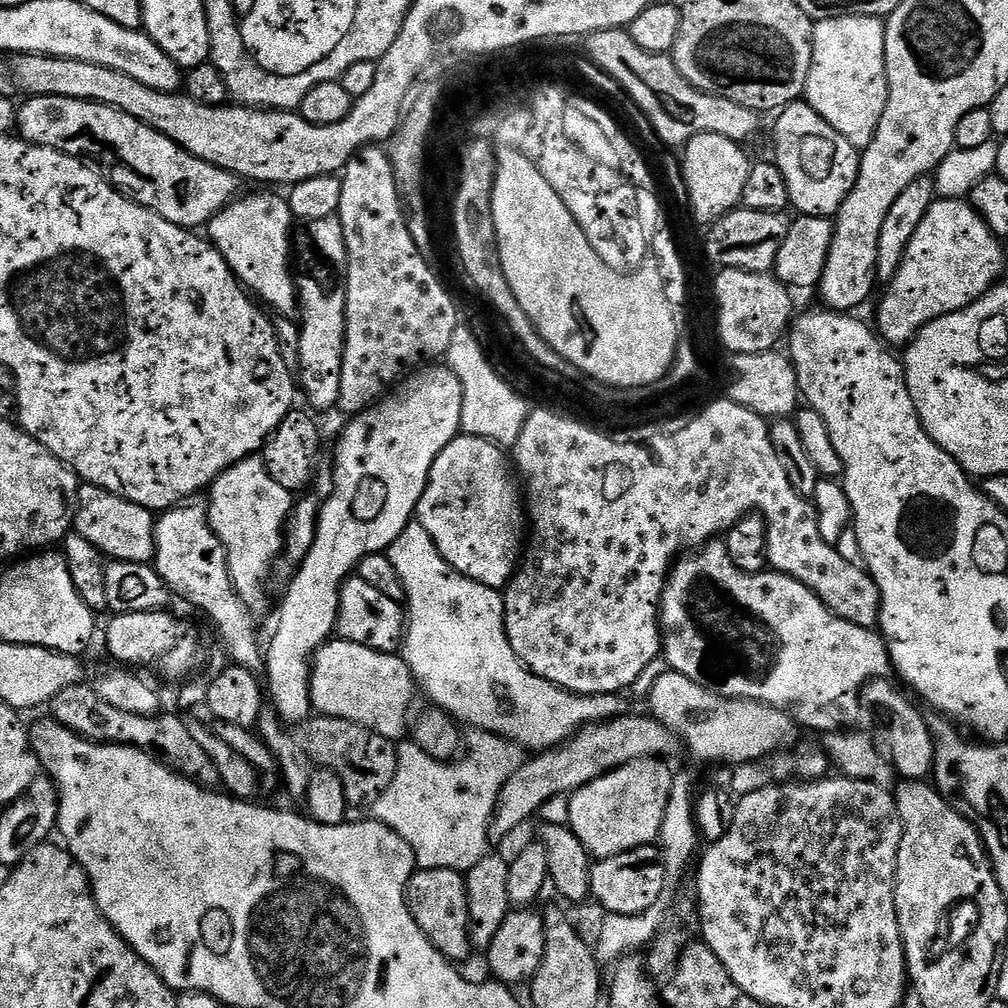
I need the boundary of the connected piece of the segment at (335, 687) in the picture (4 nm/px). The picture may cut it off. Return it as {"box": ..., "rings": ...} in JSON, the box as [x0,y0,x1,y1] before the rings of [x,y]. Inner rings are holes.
{"box":[308,638,412,742],"rings":[[[333,638],[314,653],[308,699],[319,715],[349,720],[396,742],[408,724],[408,711],[412,708],[412,672],[400,654],[370,650],[358,646],[358,642]]]}

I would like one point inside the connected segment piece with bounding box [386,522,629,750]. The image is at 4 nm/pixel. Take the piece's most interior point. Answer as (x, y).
(479, 681)

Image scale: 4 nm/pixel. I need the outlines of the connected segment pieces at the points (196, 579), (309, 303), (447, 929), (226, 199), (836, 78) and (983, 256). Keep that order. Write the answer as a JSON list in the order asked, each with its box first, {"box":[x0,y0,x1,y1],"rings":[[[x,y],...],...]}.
[{"box":[156,502,266,673],"rings":[[[185,502],[159,513],[156,521],[156,573],[164,580],[169,593],[181,596],[188,604],[193,604],[200,612],[212,619],[214,627],[220,631],[220,640],[228,651],[228,656],[237,668],[245,668],[259,673],[265,667],[266,656],[262,651],[262,640],[256,637],[256,620],[247,603],[241,600],[236,587],[232,585],[228,569],[228,552],[222,546],[218,534],[208,521],[208,509],[203,503]]]},{"box":[298,215,348,408],"rings":[[[339,215],[307,221],[304,240],[316,251],[320,276],[304,276],[298,280],[298,323],[300,326],[300,367],[298,384],[316,408],[336,408],[342,386],[342,358],[344,357],[344,311],[346,287],[341,277],[348,271],[346,234],[342,234]]]},{"box":[408,868,474,962],"rings":[[[420,868],[408,883],[408,909],[432,945],[449,962],[461,962],[474,952],[470,938],[467,879],[455,868]]]},{"box":[16,96,241,230],"rings":[[[30,96],[23,102],[25,104],[19,105],[16,114],[16,128],[20,139],[77,156],[79,160],[99,170],[104,179],[113,188],[123,192],[128,199],[157,212],[162,218],[166,218],[166,222],[174,222],[180,228],[196,230],[199,229],[199,224],[200,227],[207,225],[214,214],[218,214],[226,205],[237,199],[241,191],[241,177],[210,162],[199,160],[170,138],[116,108],[110,108],[106,104],[93,104],[91,100],[75,100],[65,96]]]},{"box":[804,16,888,150],"rings":[[[843,16],[817,20],[812,30],[812,65],[804,87],[806,103],[857,150],[868,148],[885,112],[888,79],[884,65],[884,25],[885,21],[875,16]]]},{"box":[875,198,1005,346],"rings":[[[937,198],[930,206],[930,210],[926,210],[926,218],[922,218],[918,230],[914,230],[914,238],[906,250],[902,266],[887,285],[888,293],[880,300],[875,327],[885,345],[907,346],[920,333],[921,328],[930,322],[934,322],[946,314],[954,314],[986,295],[992,285],[1005,275],[1004,248],[1000,244],[1003,243],[990,231],[984,219],[972,209],[972,205],[967,199]]]}]

